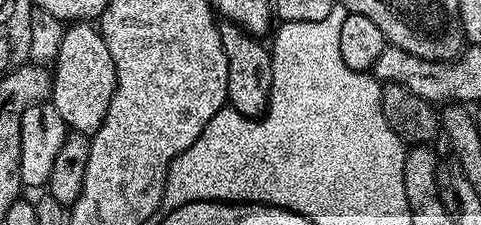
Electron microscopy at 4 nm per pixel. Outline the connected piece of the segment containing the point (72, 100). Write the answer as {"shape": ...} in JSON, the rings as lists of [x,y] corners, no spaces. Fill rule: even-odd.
{"shape":[[[73,22],[66,27],[63,40],[57,51],[57,59],[51,68],[52,86],[49,102],[55,106],[59,116],[63,118],[70,131],[92,135],[99,130],[103,118],[107,116],[107,106],[111,104],[111,94],[117,89],[115,78],[115,62],[111,58],[111,50],[107,50],[105,39],[100,31],[89,22]]]}

